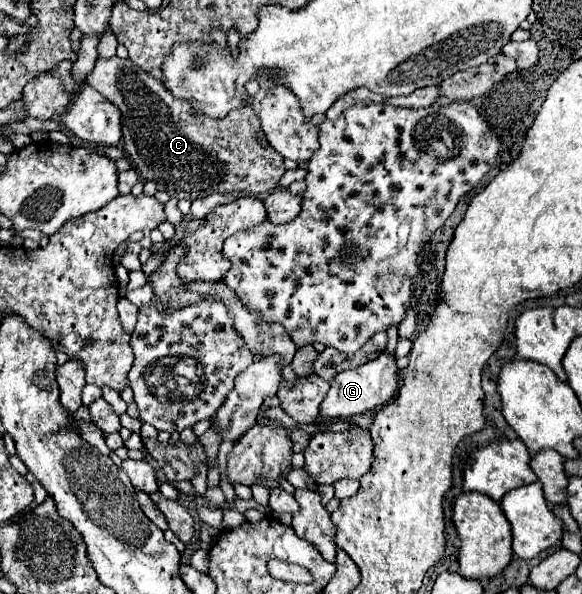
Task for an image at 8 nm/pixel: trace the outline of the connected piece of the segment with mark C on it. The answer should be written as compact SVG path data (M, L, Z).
M119 57L97 59L93 73L85 79L85 83L87 83L89 87L97 89L107 101L111 101L111 103L121 111L123 151L125 151L127 159L131 161L131 167L133 167L135 171L139 171L139 175L141 175L145 181L155 181L157 191L165 191L165 193L169 193L169 195L175 197L175 199L189 199L189 201L203 199L203 197L213 195L213 193L225 193L225 191L229 191L229 193L247 193L247 195L267 195L267 193L275 191L275 187L277 187L277 183L279 183L279 179L281 179L285 167L281 165L281 155L275 153L273 147L261 147L261 145L257 143L255 131L259 129L259 119L257 119L257 115L255 115L255 111L253 111L251 105L243 105L243 107L231 111L231 113L229 113L227 117L223 117L223 119L207 119L207 115L195 115L195 111L191 111L191 105L189 105L189 103L183 103L181 99L175 99L175 95L171 95L171 93L167 91L167 87L165 87L161 81L153 79L151 75L147 75L147 71L139 69L139 67L137 67L135 63L131 63L129 59L119 59Z

